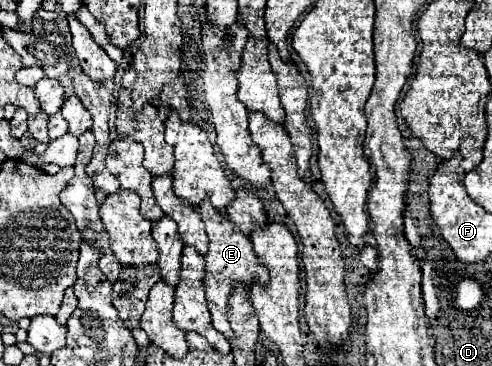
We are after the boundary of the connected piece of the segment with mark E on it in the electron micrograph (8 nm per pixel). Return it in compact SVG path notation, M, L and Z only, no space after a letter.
M204 199L204 203L200 203L200 215L202 221L206 225L206 233L210 239L210 249L206 259L206 277L204 277L204 289L206 289L206 301L208 301L208 309L212 313L212 325L216 331L220 331L226 339L232 339L232 327L228 321L228 297L234 291L234 283L240 283L244 287L250 287L254 283L260 283L264 287L264 283L268 283L270 275L268 271L264 271L264 265L260 265L260 261L256 259L256 253L252 251L252 243L248 237L244 237L230 221L226 215L220 215L212 203L208 203L208 199Z

